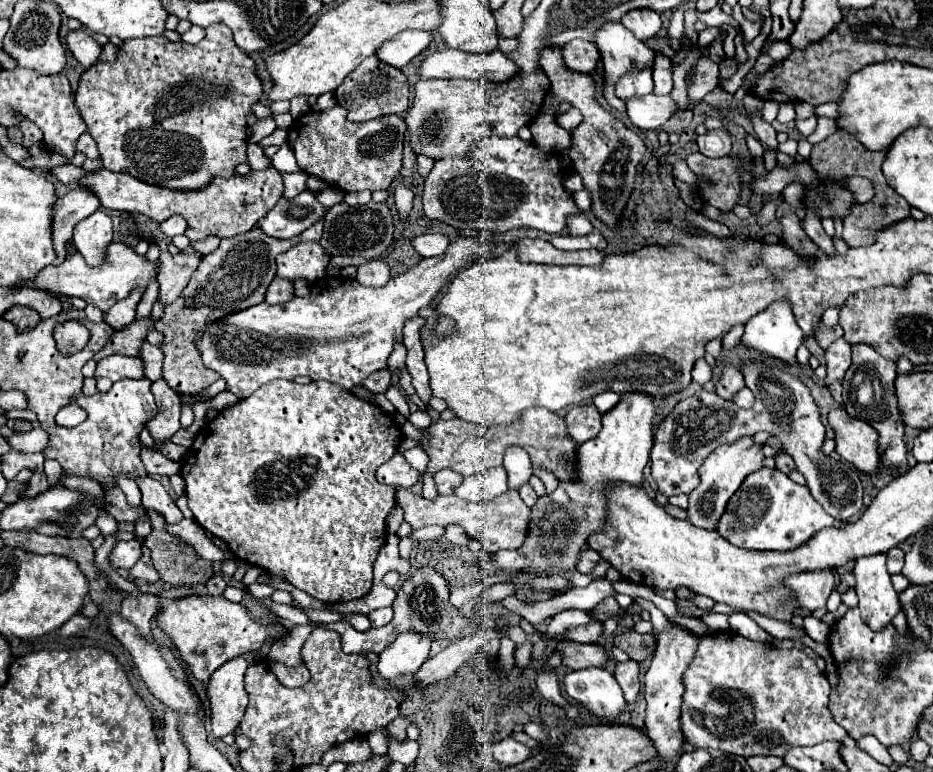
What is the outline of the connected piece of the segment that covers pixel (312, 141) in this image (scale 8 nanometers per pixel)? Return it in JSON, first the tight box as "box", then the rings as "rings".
{"box":[288,105,404,191],"rings":[[[334,105],[326,111],[306,111],[288,129],[288,145],[294,151],[298,167],[326,181],[340,191],[378,191],[388,189],[392,179],[402,169],[402,145],[404,145],[404,121],[402,117],[384,117],[366,123],[350,123],[346,109]]]}

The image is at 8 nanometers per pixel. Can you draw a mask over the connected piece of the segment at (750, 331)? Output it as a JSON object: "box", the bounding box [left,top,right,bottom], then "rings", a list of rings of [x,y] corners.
{"box":[742,299,804,365],"rings":[[[786,299],[768,305],[746,323],[742,341],[754,349],[760,349],[780,361],[792,365],[796,361],[796,349],[802,345],[804,331],[798,327],[792,307]]]}

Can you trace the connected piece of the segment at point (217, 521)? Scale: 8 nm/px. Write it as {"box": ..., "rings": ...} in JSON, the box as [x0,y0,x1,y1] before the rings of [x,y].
{"box":[180,379,404,603],"rings":[[[274,379],[274,381],[264,383],[250,397],[246,397],[246,399],[238,401],[236,405],[226,407],[224,411],[220,411],[194,437],[192,447],[182,457],[182,471],[180,471],[182,477],[184,477],[184,483],[186,483],[188,507],[194,513],[194,521],[202,529],[206,529],[212,535],[226,541],[226,545],[228,545],[230,553],[234,555],[234,559],[250,563],[250,565],[254,565],[254,567],[258,567],[258,569],[262,569],[262,571],[266,571],[270,575],[280,575],[290,585],[294,585],[296,589],[308,593],[314,599],[324,601],[324,603],[342,603],[342,601],[360,599],[360,597],[368,595],[368,591],[372,587],[372,563],[374,563],[378,551],[382,549],[382,545],[386,543],[384,519],[390,513],[390,509],[396,505],[394,487],[378,483],[374,473],[382,463],[386,463],[394,455],[394,451],[398,449],[402,437],[404,435],[402,435],[400,427],[388,417],[388,413],[384,413],[378,405],[374,405],[370,401],[358,399],[356,395],[346,391],[344,387],[336,387],[336,385],[324,383],[324,381],[298,385],[294,381]]]}

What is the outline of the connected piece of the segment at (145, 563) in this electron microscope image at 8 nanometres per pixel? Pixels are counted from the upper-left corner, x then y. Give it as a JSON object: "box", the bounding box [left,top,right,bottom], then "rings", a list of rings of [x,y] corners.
{"box":[130,555,158,583],"rings":[[[142,555],[136,565],[130,569],[130,575],[136,577],[136,579],[146,579],[148,583],[156,583],[158,581],[158,575],[156,575],[156,569],[152,567],[152,561],[148,559],[148,555]]]}

